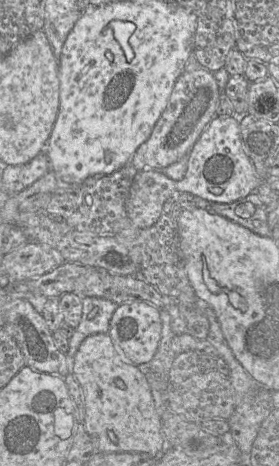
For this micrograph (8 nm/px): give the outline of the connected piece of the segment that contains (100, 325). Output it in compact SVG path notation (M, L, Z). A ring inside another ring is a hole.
M98 297L82 298L82 318L69 338L69 348L66 352L68 374L72 372L75 354L83 340L93 334L108 333L110 320L118 304Z

